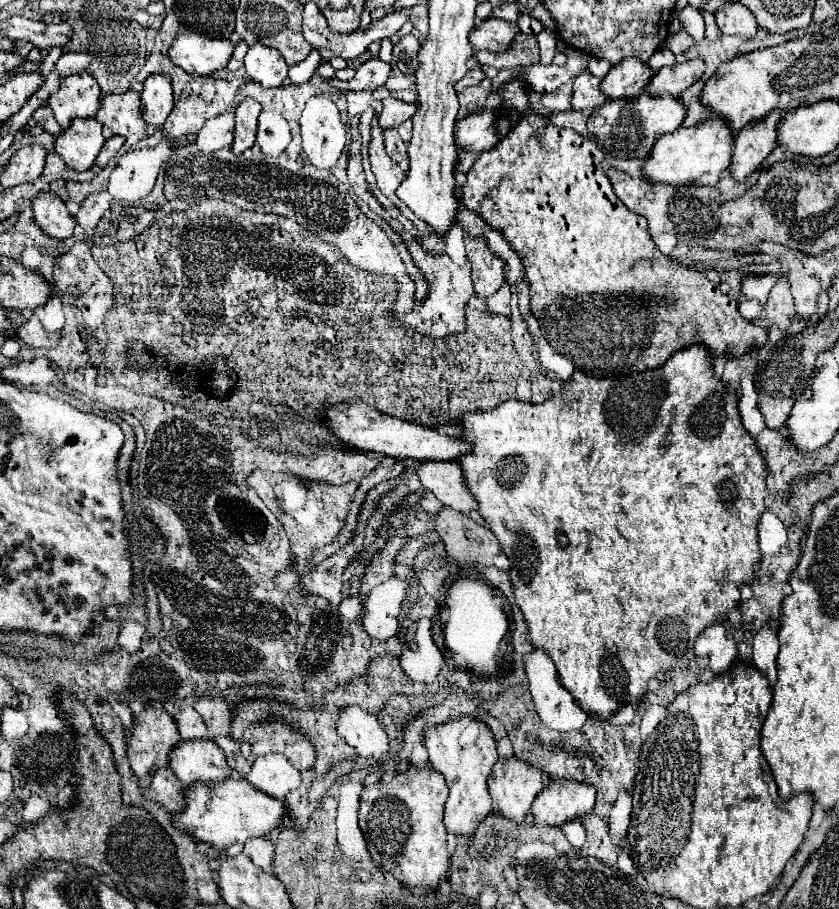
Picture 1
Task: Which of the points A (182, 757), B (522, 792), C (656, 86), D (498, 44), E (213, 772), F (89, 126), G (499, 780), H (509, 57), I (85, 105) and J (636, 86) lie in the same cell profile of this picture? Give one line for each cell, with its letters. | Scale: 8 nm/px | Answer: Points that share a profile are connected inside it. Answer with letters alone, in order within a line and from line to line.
A E
B G
C
D
F
H
I
J

